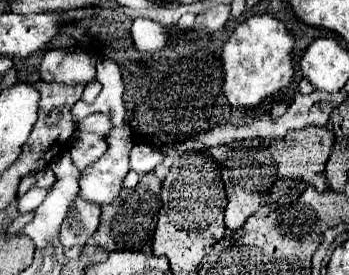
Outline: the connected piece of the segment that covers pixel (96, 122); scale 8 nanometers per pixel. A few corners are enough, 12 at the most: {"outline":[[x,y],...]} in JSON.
{"outline":[[88,115],[78,127],[106,135],[112,129],[108,115]]}

